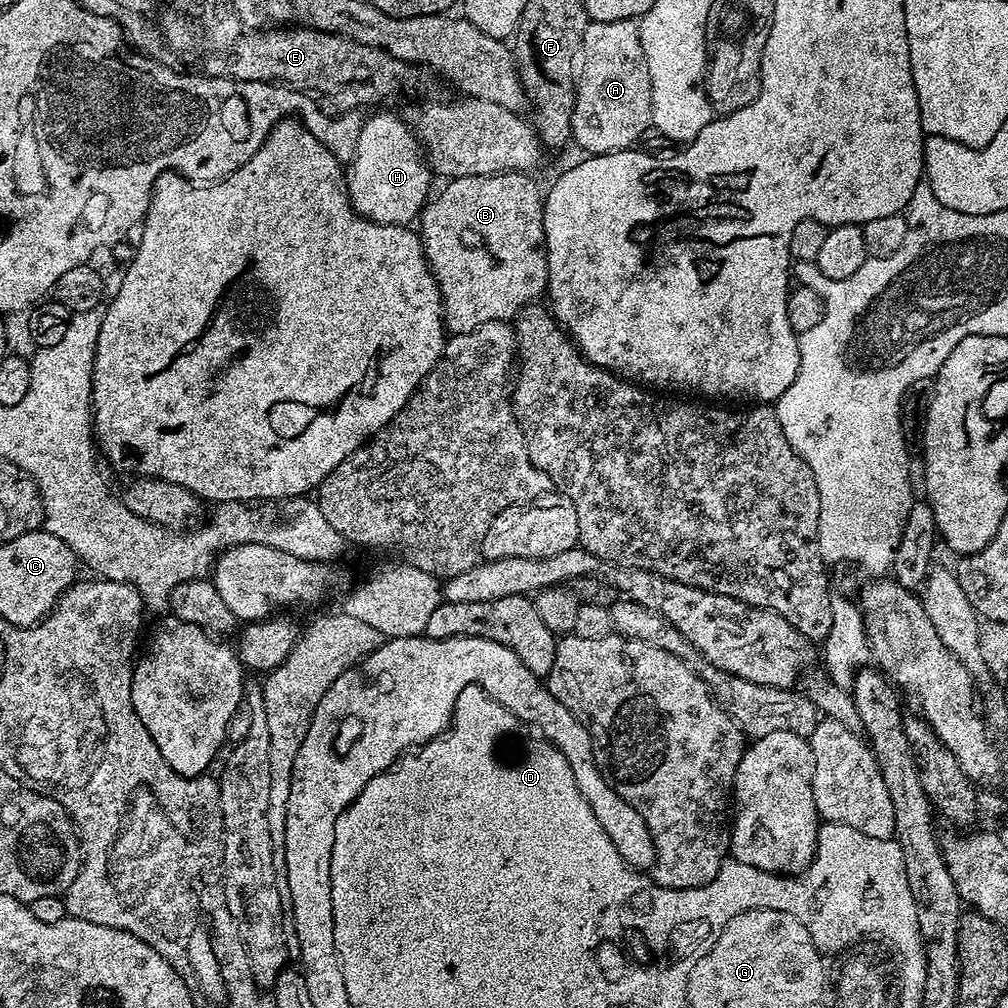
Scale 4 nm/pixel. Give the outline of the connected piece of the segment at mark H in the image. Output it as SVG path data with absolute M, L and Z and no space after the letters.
M388 112L369 115L365 119L362 135L358 138L358 150L346 168L346 179L348 197L359 216L379 224L408 226L428 203L434 176L416 133L401 117L400 120Z

